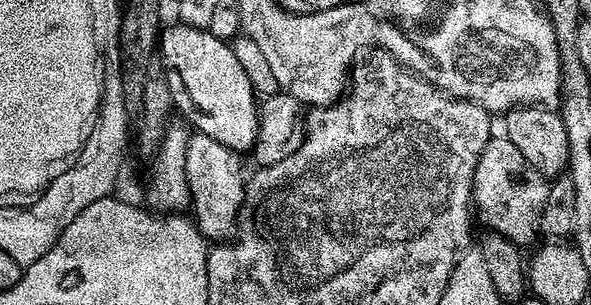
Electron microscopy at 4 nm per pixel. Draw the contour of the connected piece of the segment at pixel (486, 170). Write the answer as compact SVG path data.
M497 135L490 139L475 166L471 204L476 219L480 223L482 220L488 231L498 232L511 238L511 242L528 246L541 232L541 212L547 202L550 181L540 176L527 162L527 158L515 150L508 136Z

